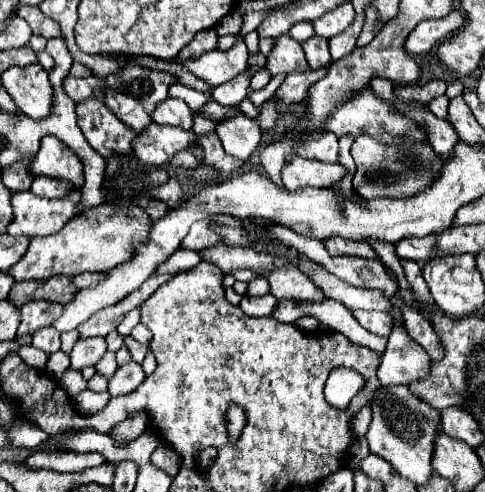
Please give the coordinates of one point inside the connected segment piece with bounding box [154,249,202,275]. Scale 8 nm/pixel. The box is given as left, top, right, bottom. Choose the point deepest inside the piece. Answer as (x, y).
(182, 259)

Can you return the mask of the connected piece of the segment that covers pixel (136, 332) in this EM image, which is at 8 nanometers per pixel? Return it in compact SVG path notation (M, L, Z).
M138 323L138 325L130 331L130 337L132 337L132 339L136 339L138 343L142 343L142 345L146 345L146 347L148 347L148 343L150 343L150 339L152 339L152 333L150 333L150 329L148 329L146 325Z

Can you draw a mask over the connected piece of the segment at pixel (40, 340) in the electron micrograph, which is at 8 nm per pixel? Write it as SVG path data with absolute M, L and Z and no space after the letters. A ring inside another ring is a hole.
M44 327L44 329L38 329L32 337L32 345L42 349L44 353L56 353L60 349L60 333L54 331L54 327Z

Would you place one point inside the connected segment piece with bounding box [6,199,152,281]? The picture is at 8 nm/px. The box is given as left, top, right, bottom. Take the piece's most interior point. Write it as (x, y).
(100, 238)

